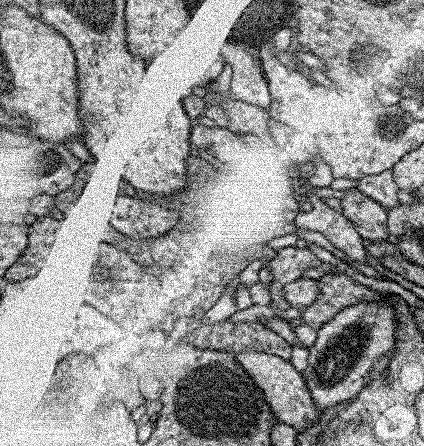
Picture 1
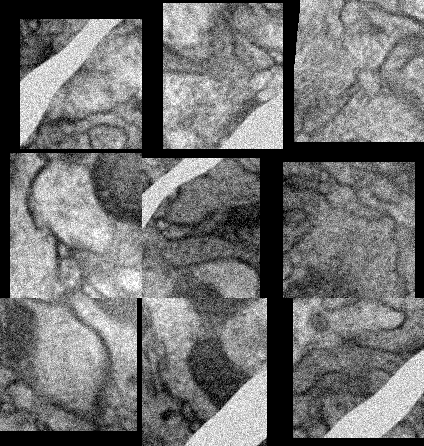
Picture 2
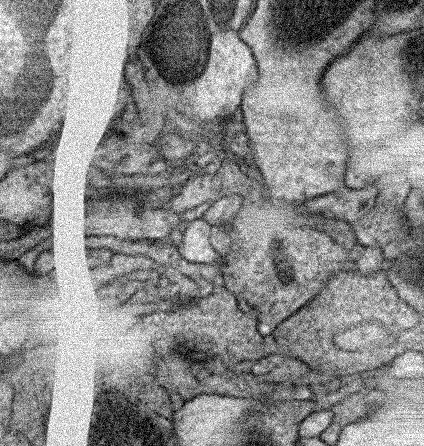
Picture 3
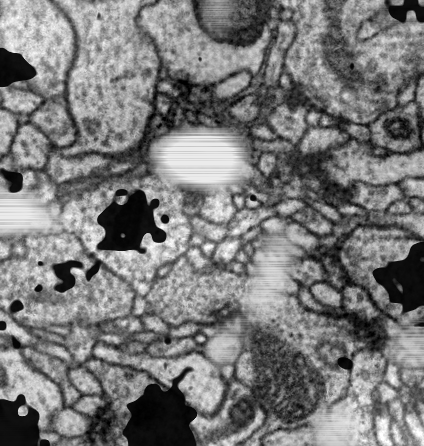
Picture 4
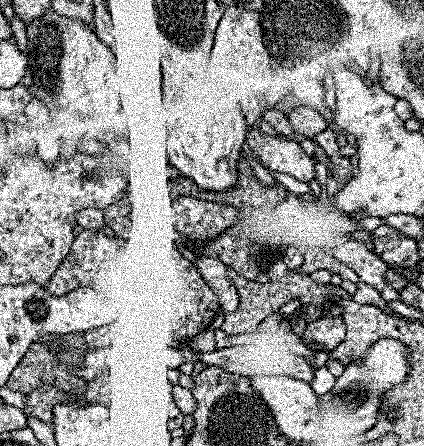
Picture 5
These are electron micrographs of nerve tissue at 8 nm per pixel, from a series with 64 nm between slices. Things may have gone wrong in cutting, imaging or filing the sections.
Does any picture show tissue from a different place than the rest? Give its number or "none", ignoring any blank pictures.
none

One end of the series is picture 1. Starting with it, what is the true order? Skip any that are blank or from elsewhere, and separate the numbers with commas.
1, 5, 2, 3, 4

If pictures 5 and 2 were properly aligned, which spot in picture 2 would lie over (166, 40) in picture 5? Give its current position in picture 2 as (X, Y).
(114, 324)

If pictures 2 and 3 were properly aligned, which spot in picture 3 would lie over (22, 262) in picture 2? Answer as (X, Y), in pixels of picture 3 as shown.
(276, 128)

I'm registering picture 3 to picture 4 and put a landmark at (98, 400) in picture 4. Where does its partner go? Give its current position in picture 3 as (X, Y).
(302, 441)

